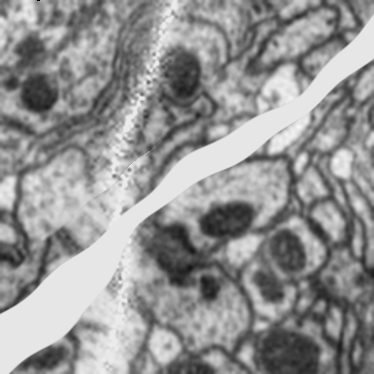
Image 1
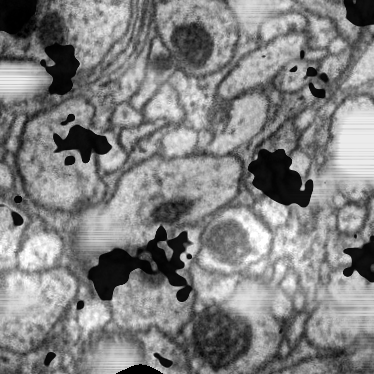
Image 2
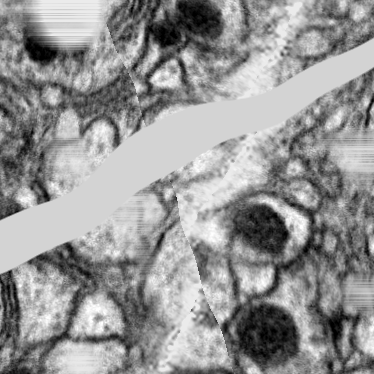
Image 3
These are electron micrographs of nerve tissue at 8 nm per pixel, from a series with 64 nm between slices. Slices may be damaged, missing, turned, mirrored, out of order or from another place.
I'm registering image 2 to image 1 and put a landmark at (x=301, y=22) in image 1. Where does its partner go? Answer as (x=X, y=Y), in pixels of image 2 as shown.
(x=283, y=39)

